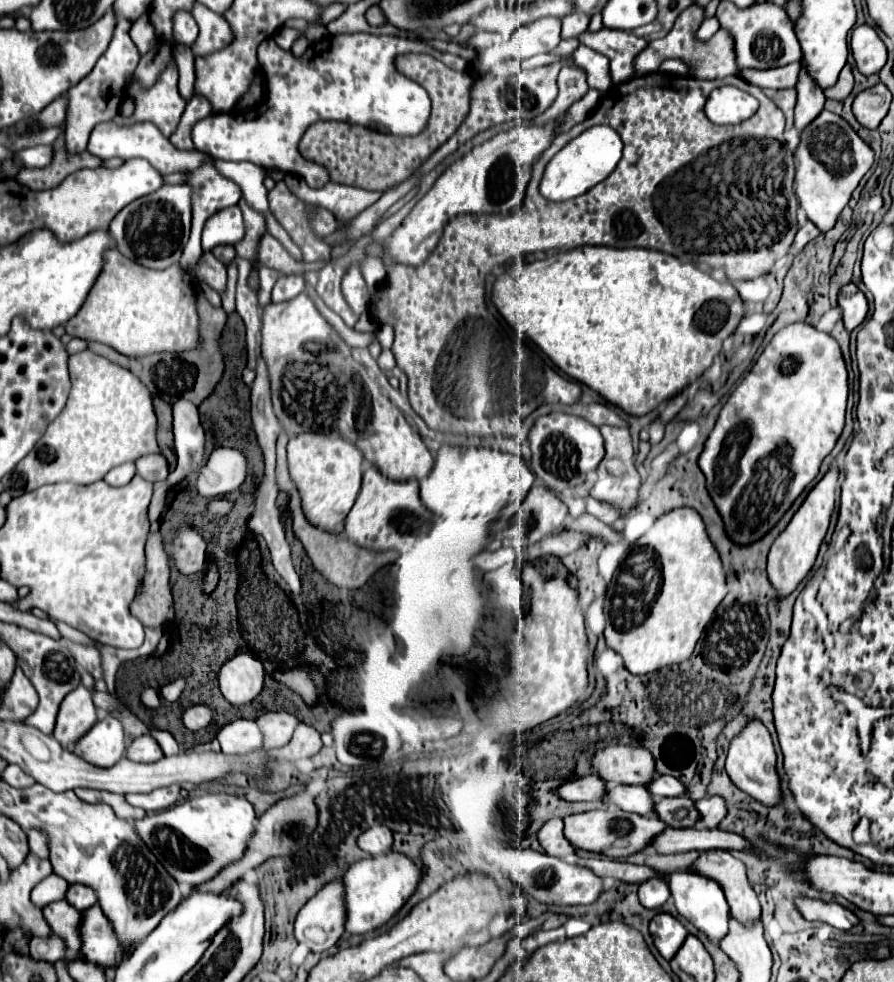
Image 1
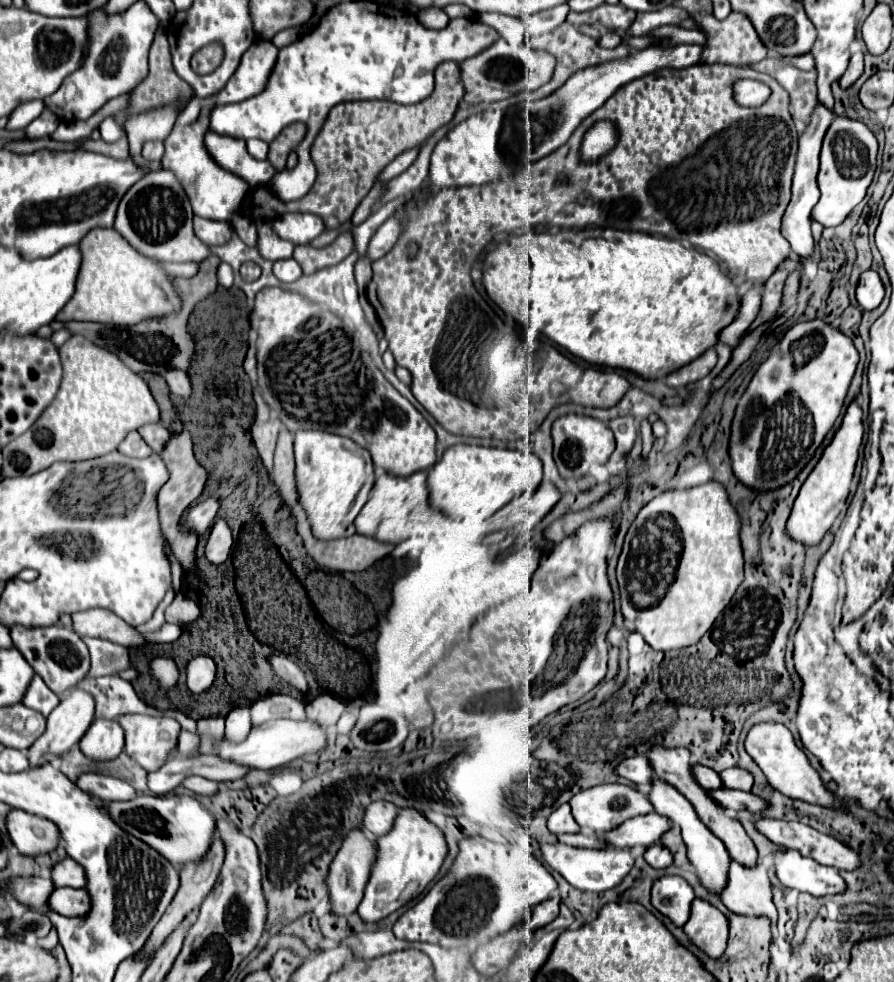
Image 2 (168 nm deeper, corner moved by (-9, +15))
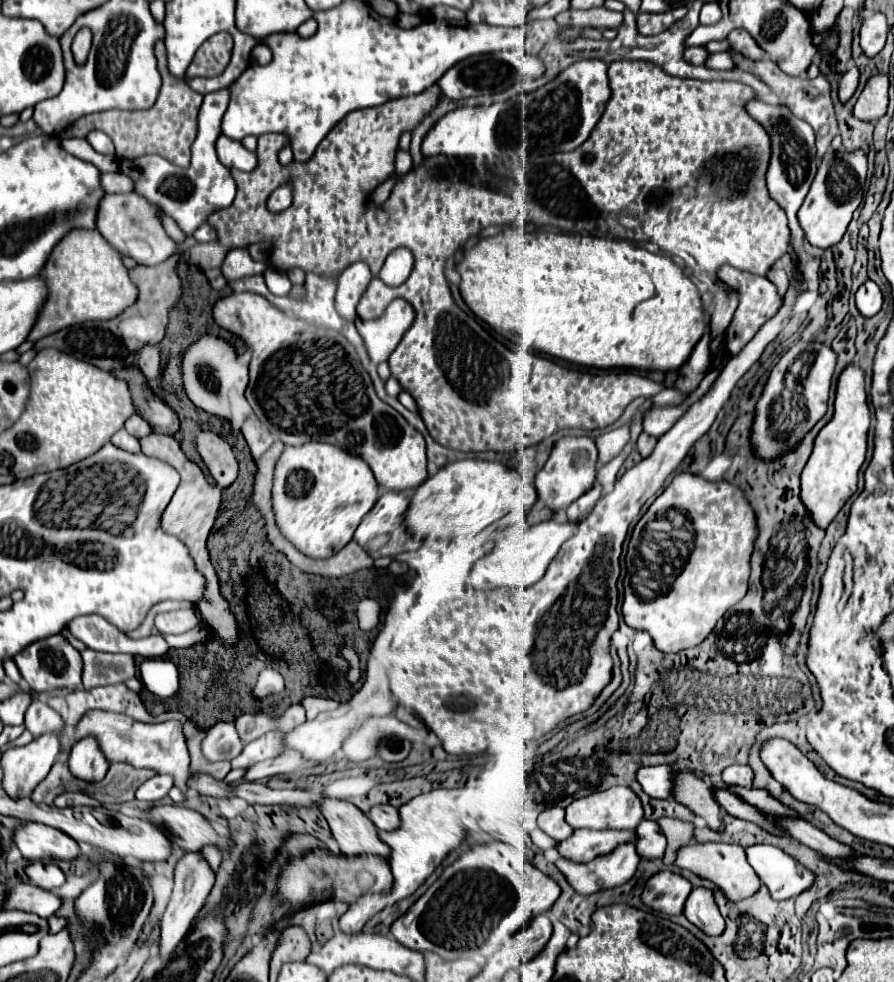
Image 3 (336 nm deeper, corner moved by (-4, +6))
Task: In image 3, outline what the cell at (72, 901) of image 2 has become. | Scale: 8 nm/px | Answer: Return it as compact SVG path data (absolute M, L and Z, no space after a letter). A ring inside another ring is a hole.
M15 885L7 895L7 909L19 909L25 913L37 913L43 919L57 915L61 907L61 897L57 893L39 889L35 885Z

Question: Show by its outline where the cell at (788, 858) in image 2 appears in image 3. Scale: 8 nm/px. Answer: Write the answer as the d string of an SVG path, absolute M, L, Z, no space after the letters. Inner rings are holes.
M751 845L745 849L751 867L771 891L773 899L797 897L815 885L817 875L773 845Z

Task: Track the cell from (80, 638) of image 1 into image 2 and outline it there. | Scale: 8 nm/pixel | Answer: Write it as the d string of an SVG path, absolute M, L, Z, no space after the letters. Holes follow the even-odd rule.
M164 624L158 632L143 633L148 643L171 643L178 640L182 634L182 628L176 624Z

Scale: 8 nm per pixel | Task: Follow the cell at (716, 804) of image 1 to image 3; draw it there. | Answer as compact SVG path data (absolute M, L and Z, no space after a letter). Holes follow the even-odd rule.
M731 765L721 775L723 783L727 785L739 785L739 787L751 787L753 785L753 773L749 765Z

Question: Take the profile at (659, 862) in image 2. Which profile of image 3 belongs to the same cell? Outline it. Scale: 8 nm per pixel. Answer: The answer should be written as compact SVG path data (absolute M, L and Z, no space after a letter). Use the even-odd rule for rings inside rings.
M641 821L641 825L637 827L639 831L639 841L637 845L637 853L641 859L663 859L663 851L665 851L665 837L659 829L659 825L655 821Z

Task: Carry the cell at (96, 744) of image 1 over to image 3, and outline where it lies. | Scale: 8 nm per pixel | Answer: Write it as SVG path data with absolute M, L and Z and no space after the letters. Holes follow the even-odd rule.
M83 737L81 741L75 741L67 763L71 773L83 781L101 781L109 769L109 761L95 737Z

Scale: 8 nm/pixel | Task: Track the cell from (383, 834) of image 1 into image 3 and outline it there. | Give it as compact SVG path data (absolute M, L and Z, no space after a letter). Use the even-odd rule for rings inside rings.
M375 805L369 809L367 817L379 831L393 831L399 827L399 813L391 805Z

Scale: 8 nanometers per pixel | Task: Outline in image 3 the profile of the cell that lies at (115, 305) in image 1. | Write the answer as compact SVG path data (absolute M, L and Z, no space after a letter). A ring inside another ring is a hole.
M75 229L75 233L69 233L53 249L51 261L47 261L41 273L47 273L47 281L51 279L51 297L39 315L39 323L35 323L29 341L39 341L55 331L85 321L115 319L139 297L139 291L131 281L129 269L123 265L119 251L109 245L97 229Z

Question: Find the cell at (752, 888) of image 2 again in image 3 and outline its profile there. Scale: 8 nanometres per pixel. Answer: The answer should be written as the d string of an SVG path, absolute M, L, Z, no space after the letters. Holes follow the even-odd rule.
M727 843L687 845L687 847L679 849L679 857L677 857L675 865L681 869L689 869L695 875L699 875L701 879L709 879L711 883L715 883L723 891L727 901L731 901L731 903L737 903L737 901L743 901L743 899L755 895L761 887L759 875L749 865L745 849L739 845L727 845Z

